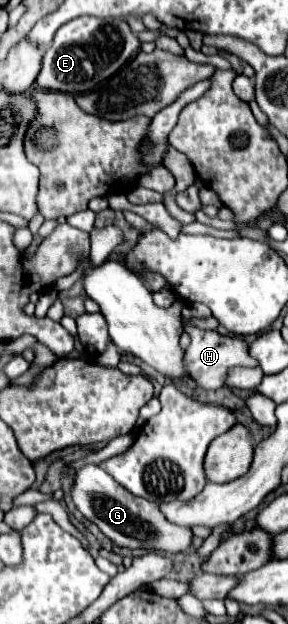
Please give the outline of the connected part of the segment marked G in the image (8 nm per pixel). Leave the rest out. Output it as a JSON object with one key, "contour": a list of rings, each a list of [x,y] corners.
{"contour":[[[85,464],[83,468],[77,470],[75,486],[73,486],[73,502],[77,510],[85,518],[89,518],[93,524],[97,524],[97,528],[117,546],[131,548],[131,550],[153,550],[163,554],[177,554],[187,550],[193,544],[191,528],[169,522],[159,510],[157,502],[133,496],[97,464]]]}

